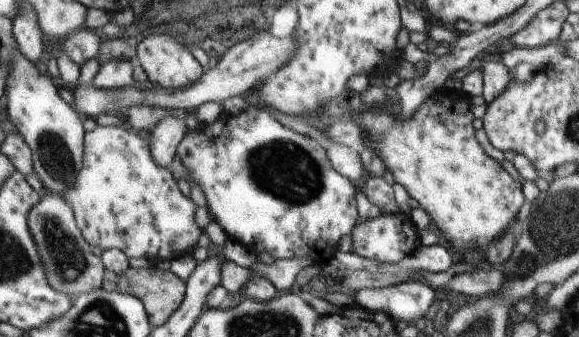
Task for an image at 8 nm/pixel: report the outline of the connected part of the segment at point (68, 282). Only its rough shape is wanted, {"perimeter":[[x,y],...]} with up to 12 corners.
{"perimeter":[[50,193],[28,227],[52,289],[102,288],[102,259],[72,208]]}

